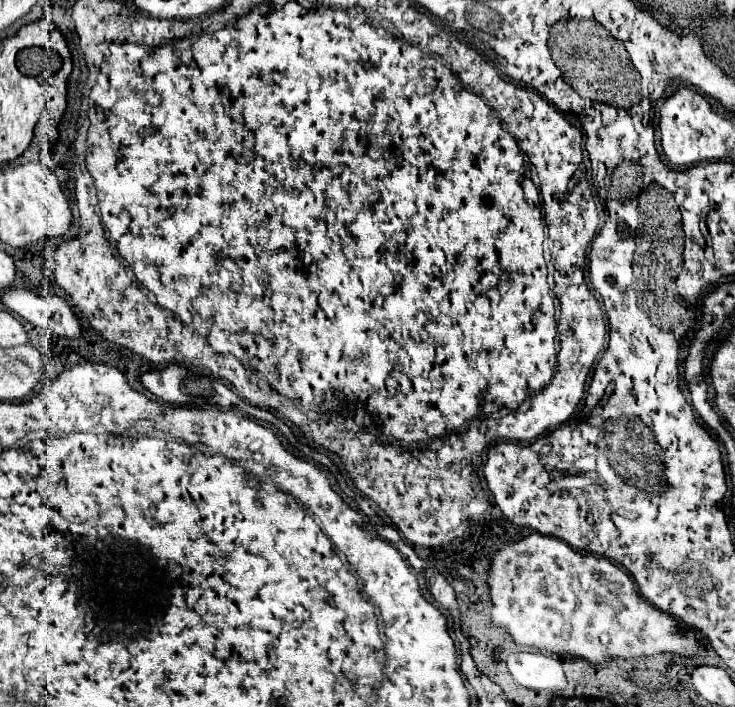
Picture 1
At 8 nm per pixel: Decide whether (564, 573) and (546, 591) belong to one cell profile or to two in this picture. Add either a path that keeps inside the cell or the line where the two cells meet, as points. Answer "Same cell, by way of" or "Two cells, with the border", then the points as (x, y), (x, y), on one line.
Same cell, by way of (550, 580)

